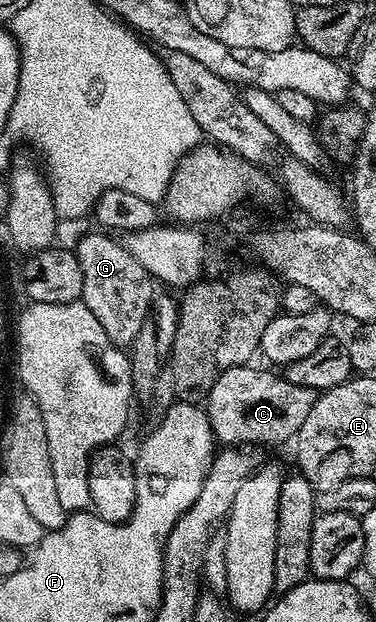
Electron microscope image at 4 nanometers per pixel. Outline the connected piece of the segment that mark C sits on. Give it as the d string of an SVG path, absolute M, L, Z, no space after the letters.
M254 366L232 368L224 372L204 401L214 441L221 446L262 446L292 441L315 406L318 393L307 386L287 382L284 375L264 372Z

